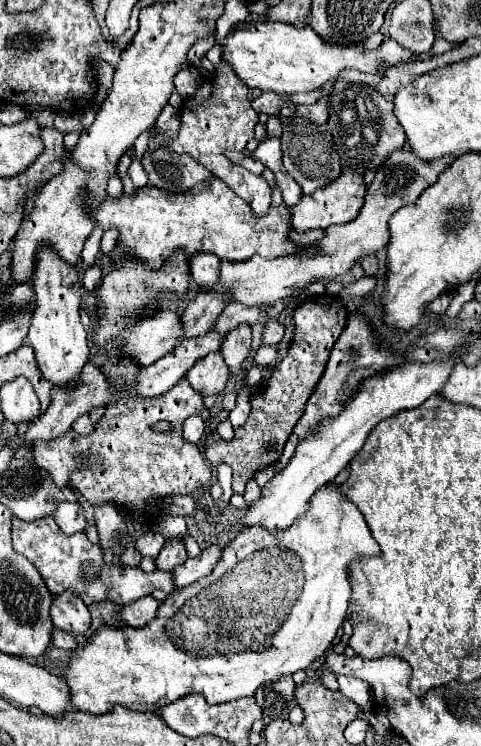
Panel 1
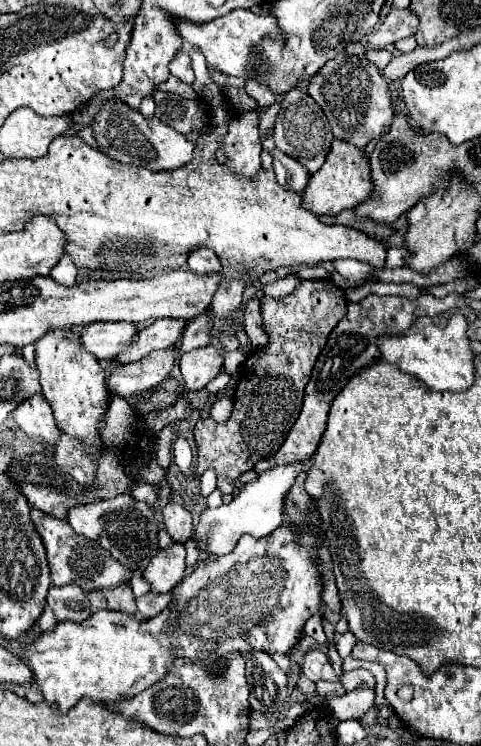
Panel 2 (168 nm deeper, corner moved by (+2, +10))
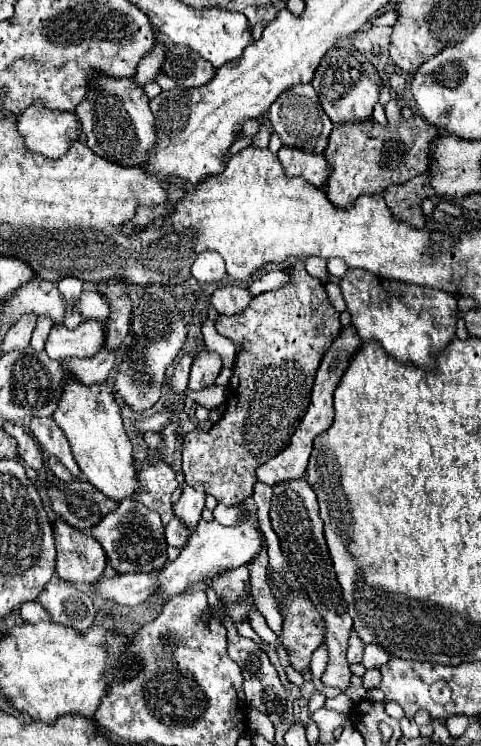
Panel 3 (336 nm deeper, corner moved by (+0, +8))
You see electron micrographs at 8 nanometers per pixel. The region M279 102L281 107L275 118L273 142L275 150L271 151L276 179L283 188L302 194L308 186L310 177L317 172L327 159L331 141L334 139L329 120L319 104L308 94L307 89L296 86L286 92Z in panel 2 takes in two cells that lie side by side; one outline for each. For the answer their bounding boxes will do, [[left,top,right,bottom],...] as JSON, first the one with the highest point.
[[273,86,334,174],[270,148,312,194]]

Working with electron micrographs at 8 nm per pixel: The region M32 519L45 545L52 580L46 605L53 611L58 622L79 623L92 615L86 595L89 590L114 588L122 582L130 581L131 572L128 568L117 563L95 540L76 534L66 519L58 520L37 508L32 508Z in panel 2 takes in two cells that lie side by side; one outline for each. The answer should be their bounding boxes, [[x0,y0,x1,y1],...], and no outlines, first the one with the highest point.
[[32,508,131,593],[46,584,92,622]]

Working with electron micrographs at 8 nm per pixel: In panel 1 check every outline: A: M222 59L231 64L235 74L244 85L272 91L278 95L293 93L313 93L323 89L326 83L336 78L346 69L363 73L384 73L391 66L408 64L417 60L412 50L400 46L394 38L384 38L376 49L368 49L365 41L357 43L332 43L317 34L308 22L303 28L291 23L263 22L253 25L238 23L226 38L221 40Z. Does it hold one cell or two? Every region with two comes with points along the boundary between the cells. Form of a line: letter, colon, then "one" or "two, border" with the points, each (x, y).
A: one

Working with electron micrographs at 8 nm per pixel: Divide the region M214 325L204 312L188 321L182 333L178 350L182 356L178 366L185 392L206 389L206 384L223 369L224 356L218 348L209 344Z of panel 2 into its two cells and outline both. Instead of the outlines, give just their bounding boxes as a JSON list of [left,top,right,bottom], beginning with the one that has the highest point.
[[180,313,214,353],[178,345,223,392]]

